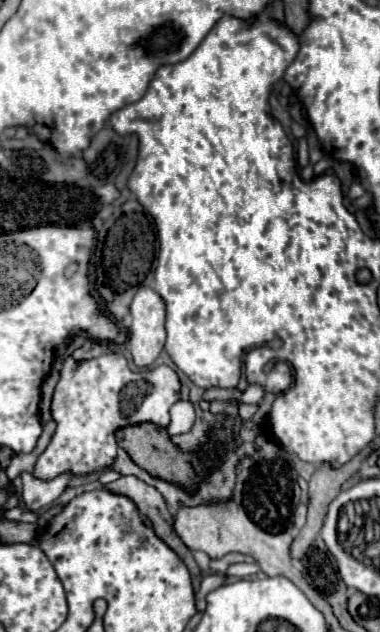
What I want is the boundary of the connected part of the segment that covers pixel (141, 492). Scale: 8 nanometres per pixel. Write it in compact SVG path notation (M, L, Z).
M121 475L117 481L113 483L107 483L105 485L107 491L111 493L117 493L117 495L127 495L135 505L137 509L149 517L149 521L153 523L153 531L155 535L165 541L181 559L183 563L187 565L193 581L195 581L195 589L199 589L199 579L201 579L201 569L197 567L191 551L183 545L183 541L177 537L175 529L173 529L173 517L165 505L165 499L161 497L161 493L143 483L141 479L137 479L135 475Z

